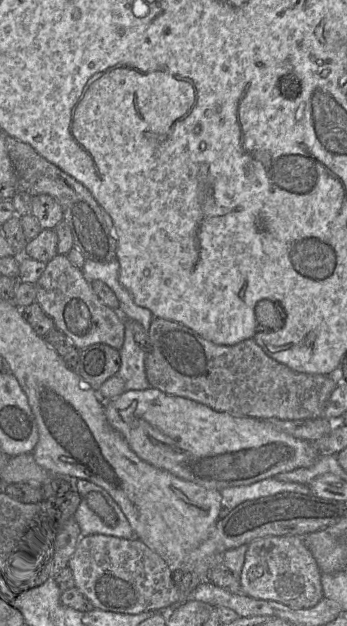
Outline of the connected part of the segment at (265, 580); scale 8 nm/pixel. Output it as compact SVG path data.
M268 536L248 544L240 575L241 591L257 600L275 601L292 609L308 609L324 598L321 574L302 537Z

